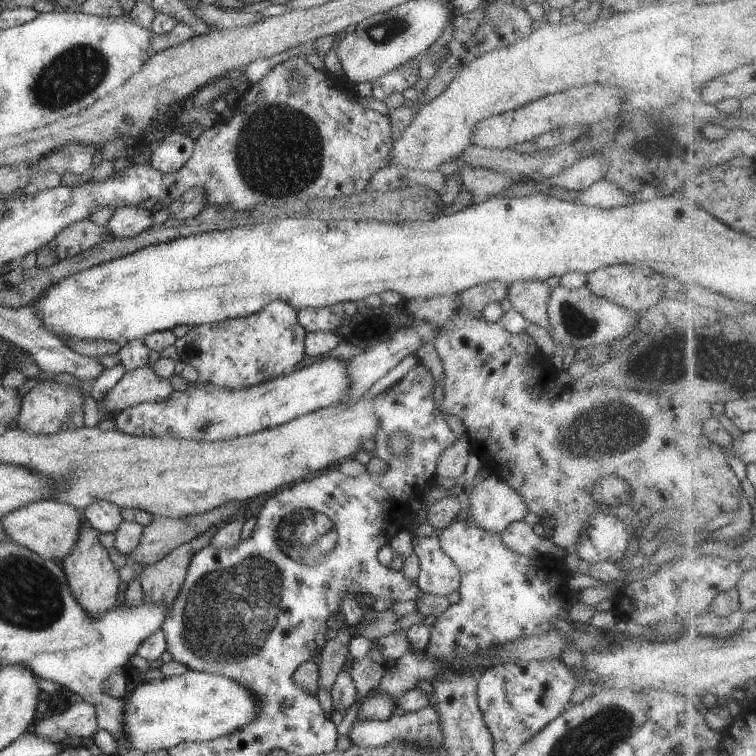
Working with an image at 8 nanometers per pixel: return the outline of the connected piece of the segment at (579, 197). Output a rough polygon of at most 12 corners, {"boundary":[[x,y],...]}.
{"boundary":[[600,179],[575,190],[574,203],[599,209],[634,202]]}

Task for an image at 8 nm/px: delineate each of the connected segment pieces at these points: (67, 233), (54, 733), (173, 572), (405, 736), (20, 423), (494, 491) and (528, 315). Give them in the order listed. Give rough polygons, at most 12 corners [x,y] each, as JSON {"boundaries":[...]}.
{"boundaries":[[[84,219],[63,228],[43,249],[65,259],[109,238]],[[83,700],[38,716],[27,731],[63,744],[92,737],[95,708]],[[219,526],[141,568],[143,601],[171,605]],[[428,705],[383,721],[362,721],[347,733],[358,748],[392,741],[443,748],[437,710]],[[39,381],[13,425],[52,434],[83,427],[86,393]],[[495,475],[467,493],[465,520],[500,534],[528,513]],[[518,281],[506,300],[525,322],[547,329],[550,288]]]}

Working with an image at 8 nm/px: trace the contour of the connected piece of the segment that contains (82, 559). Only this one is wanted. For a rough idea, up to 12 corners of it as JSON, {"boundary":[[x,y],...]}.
{"boundary":[[85,516],[62,558],[73,599],[97,617],[117,605],[118,570]]}

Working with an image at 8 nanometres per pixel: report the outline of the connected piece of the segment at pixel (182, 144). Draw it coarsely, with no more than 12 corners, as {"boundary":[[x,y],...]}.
{"boundary":[[177,129],[152,149],[150,166],[161,173],[183,167],[194,141]]}

